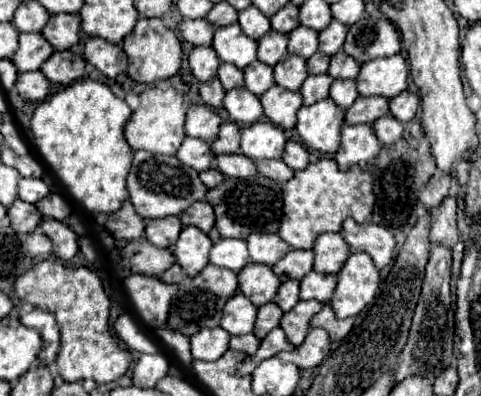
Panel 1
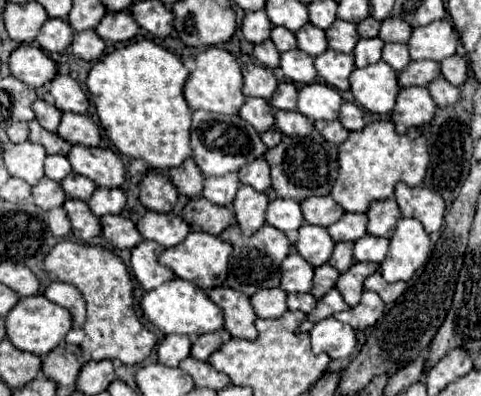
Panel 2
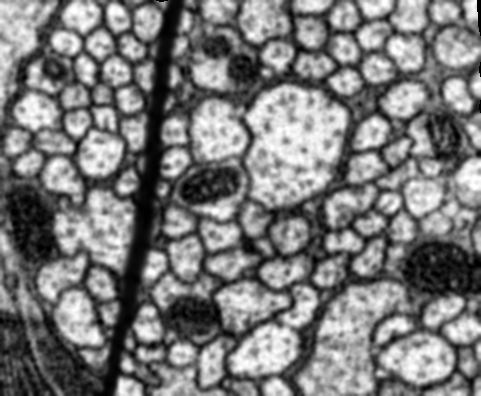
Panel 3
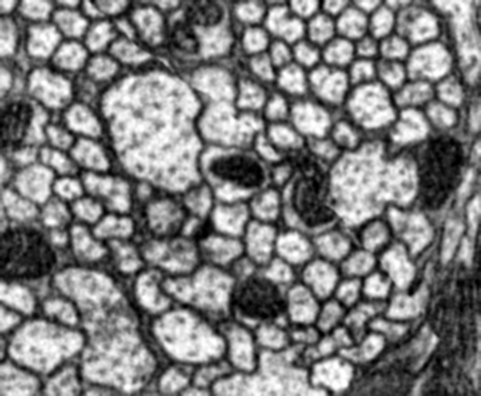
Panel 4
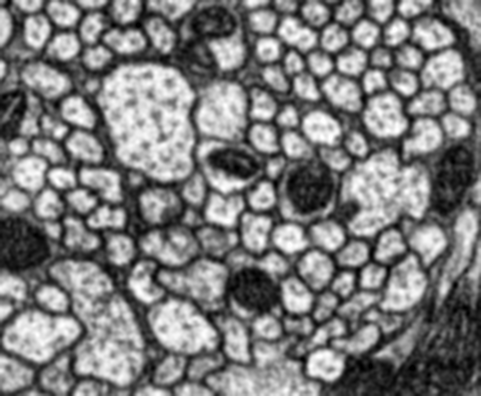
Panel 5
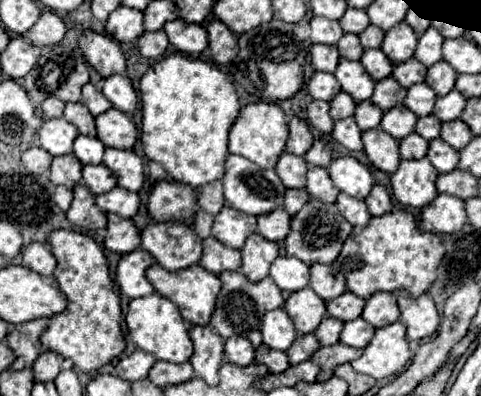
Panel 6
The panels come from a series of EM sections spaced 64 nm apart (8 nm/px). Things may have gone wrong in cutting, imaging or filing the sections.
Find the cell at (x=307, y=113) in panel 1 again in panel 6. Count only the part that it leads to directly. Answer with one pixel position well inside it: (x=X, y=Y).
(x=413, y=186)

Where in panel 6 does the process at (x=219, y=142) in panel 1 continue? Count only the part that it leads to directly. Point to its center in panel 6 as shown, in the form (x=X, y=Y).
(x=320, y=155)

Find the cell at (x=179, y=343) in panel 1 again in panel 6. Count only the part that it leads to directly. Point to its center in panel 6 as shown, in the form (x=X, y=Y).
(x=209, y=354)

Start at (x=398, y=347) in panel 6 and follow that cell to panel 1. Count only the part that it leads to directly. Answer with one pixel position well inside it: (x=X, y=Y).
(x=358, y=283)

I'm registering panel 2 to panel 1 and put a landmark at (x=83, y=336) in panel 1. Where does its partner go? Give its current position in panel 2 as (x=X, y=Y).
(x=106, y=313)

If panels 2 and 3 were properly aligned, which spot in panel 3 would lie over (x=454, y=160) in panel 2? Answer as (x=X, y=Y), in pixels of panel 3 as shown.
(x=28, y=231)

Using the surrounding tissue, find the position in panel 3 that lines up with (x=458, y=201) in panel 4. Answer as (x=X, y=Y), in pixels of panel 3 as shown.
(x=7, y=250)

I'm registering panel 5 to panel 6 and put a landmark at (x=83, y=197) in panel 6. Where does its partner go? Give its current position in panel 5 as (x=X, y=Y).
(x=75, y=224)

